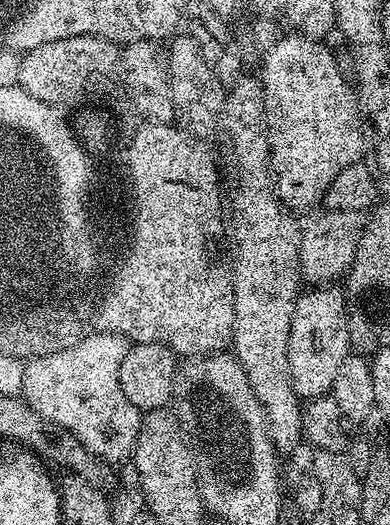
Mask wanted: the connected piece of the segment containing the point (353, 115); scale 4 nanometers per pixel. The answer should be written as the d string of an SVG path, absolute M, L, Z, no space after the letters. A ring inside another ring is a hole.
M297 33L287 34L277 41L276 46L270 45L266 49L266 54L262 57L262 73L260 72L260 80L262 82L262 90L264 91L264 107L266 108L266 134L268 135L268 143L270 144L270 169L274 172L274 187L278 191L278 197L282 200L283 205L295 214L302 215L305 209L310 209L313 205L321 206L323 204L328 187L332 183L332 179L336 179L336 175L340 175L340 171L344 171L344 167L352 167L352 163L363 160L364 150L366 147L366 138L364 136L364 118L358 109L358 99L355 90L352 88L351 82L348 80L347 74L340 71L338 66L338 58L335 50L330 50L325 40L302 36Z

